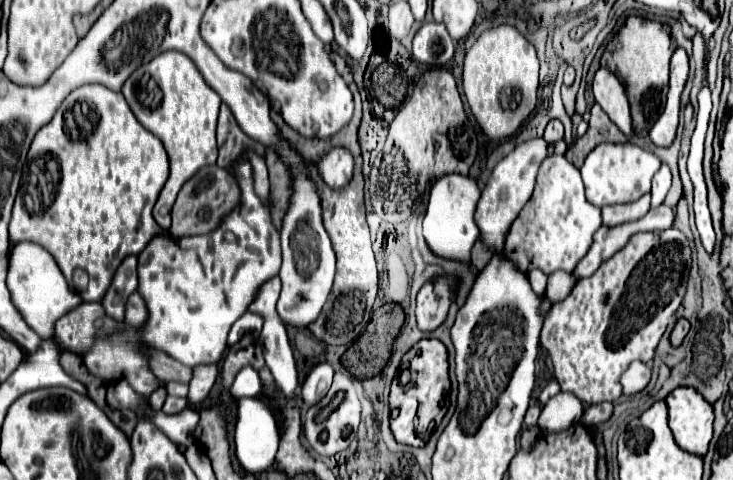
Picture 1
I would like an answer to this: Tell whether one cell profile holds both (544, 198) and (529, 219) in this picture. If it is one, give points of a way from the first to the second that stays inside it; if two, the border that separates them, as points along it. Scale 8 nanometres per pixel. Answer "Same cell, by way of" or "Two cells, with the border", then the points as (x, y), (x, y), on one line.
Same cell, by way of (530, 211)

